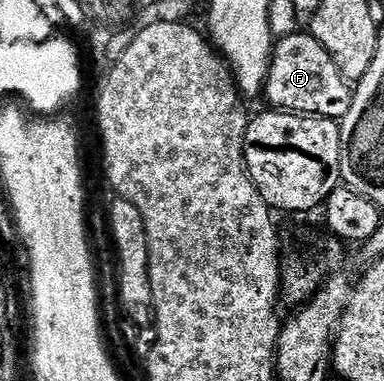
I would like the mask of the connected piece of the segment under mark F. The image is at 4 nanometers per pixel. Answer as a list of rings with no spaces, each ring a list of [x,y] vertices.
[[[298,30],[274,43],[263,91],[272,109],[341,120],[352,106],[353,93],[330,52],[310,32]]]

